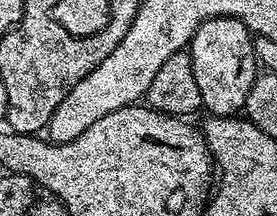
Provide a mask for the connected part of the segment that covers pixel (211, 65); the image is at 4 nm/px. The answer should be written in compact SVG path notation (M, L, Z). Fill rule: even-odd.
M230 16L211 18L199 26L189 43L195 82L199 82L201 107L213 118L233 118L244 109L247 94L259 74L257 55L253 49L253 33L243 22Z

